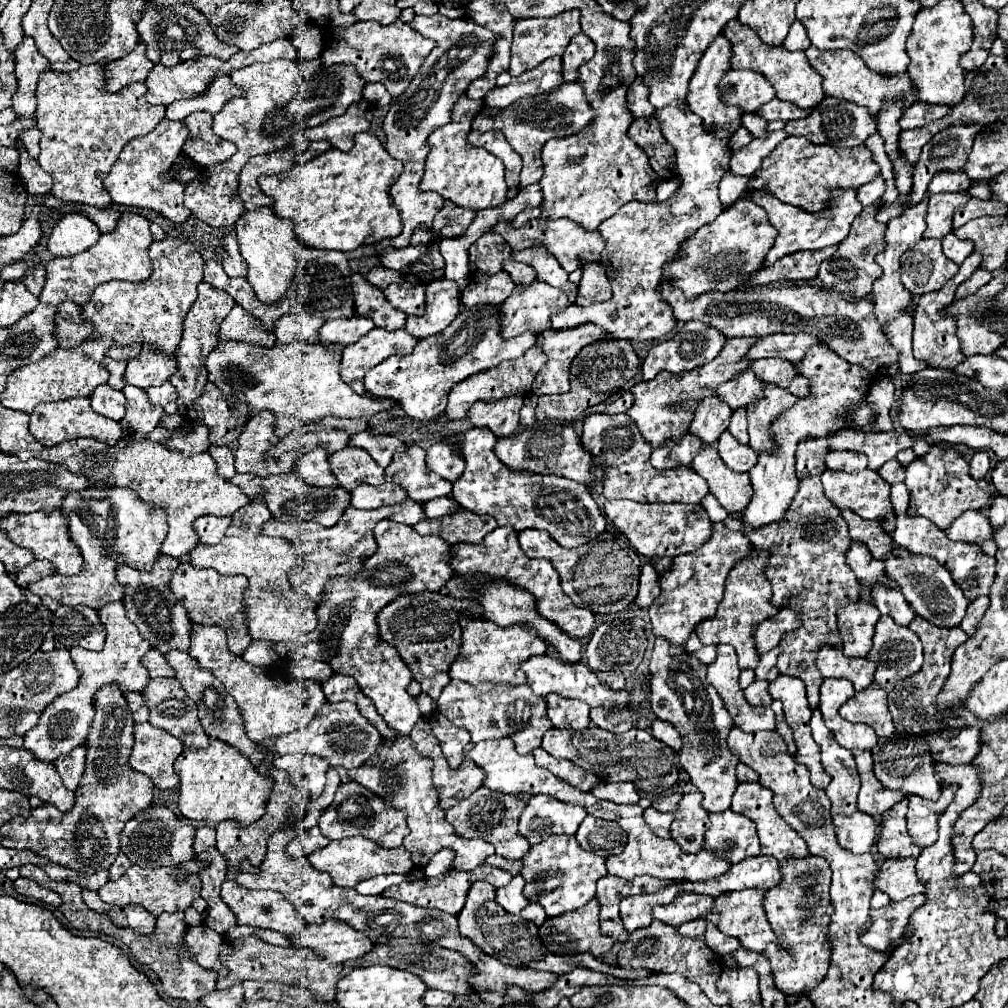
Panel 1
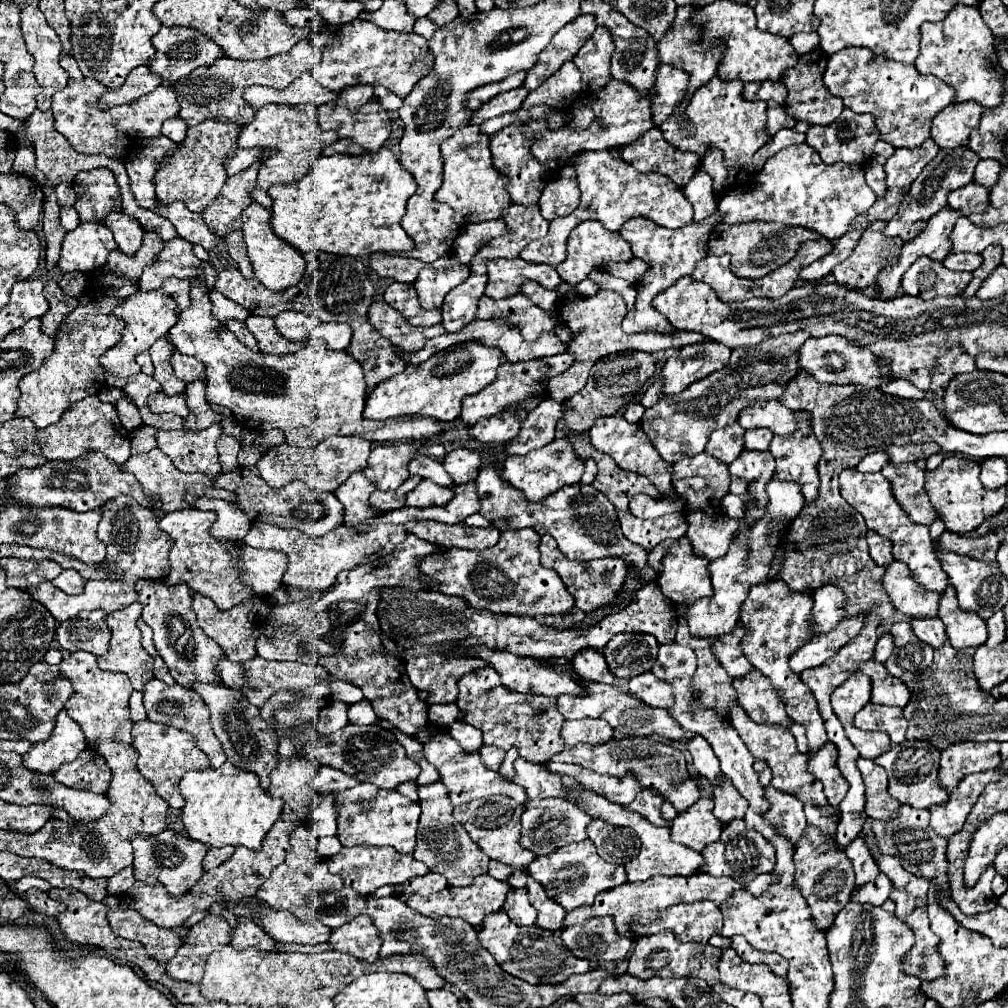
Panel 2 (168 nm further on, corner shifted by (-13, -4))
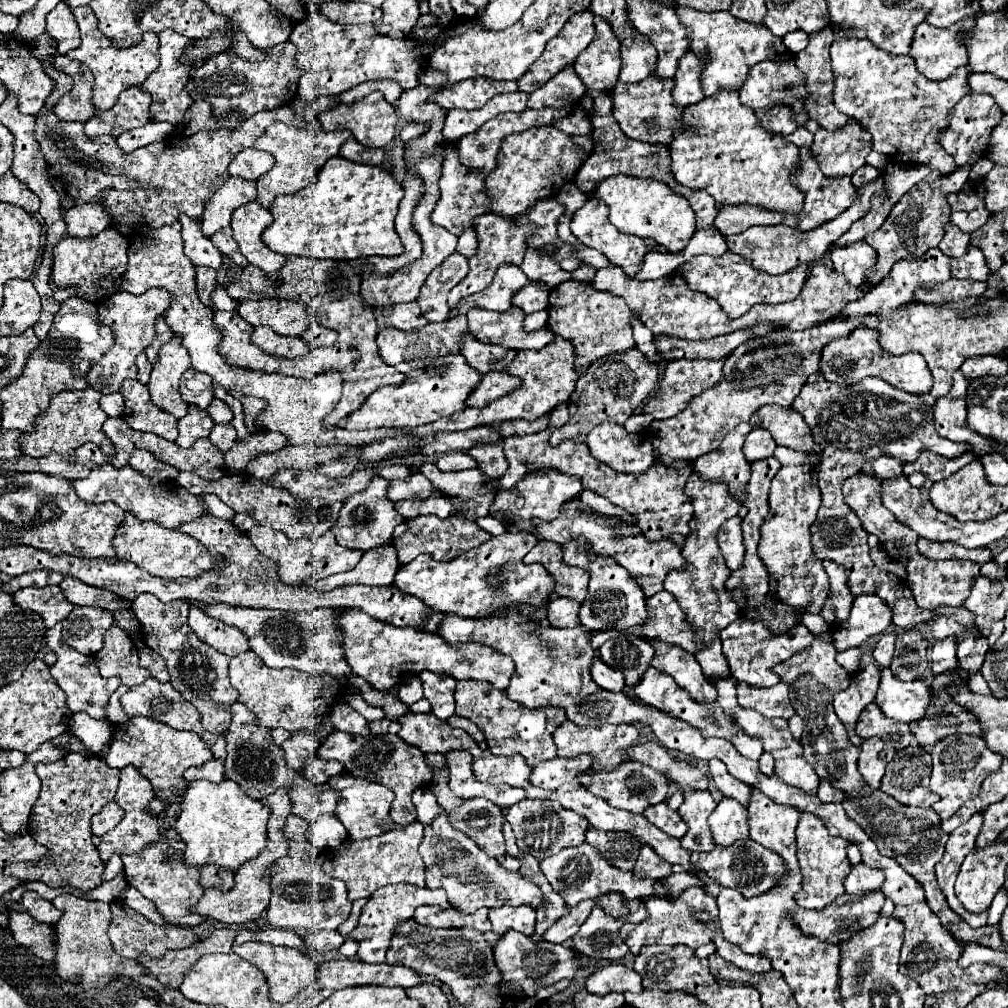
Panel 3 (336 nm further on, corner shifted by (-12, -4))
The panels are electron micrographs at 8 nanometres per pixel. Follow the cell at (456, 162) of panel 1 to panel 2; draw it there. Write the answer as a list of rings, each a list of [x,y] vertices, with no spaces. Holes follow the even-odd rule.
[[[467,125],[461,129],[461,135],[451,135],[441,143],[443,155],[443,185],[435,193],[435,201],[447,203],[455,213],[453,219],[459,227],[499,219],[501,211],[511,205],[511,199],[505,189],[505,175],[499,175],[491,167],[489,137],[479,133],[477,125]]]

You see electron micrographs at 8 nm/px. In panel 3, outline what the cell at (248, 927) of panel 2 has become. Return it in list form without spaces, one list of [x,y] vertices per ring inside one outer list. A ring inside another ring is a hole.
[[[242,943],[242,945],[234,945],[232,951],[236,955],[240,955],[242,959],[254,963],[258,969],[264,971],[268,985],[270,985],[270,999],[276,1003],[286,1003],[290,1001],[298,991],[302,991],[304,987],[308,987],[314,981],[314,973],[316,973],[316,963],[310,961],[308,955],[300,953],[298,949],[292,947],[278,947],[278,945],[270,945],[270,943]]]

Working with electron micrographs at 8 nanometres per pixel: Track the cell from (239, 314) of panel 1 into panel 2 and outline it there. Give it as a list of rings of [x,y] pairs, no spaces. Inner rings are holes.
[[[249,315],[245,319],[247,329],[255,335],[259,349],[265,353],[275,353],[275,355],[291,355],[301,351],[307,343],[293,343],[289,339],[285,339],[283,335],[279,335],[279,331],[273,325],[271,317],[255,317]]]

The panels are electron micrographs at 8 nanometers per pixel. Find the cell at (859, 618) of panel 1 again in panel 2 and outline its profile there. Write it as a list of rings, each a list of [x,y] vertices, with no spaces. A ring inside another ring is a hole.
[[[885,633],[885,635],[877,641],[877,645],[875,645],[875,655],[873,655],[873,659],[879,661],[879,663],[885,663],[885,661],[889,659],[891,651],[893,651],[893,637],[891,637],[889,633]]]

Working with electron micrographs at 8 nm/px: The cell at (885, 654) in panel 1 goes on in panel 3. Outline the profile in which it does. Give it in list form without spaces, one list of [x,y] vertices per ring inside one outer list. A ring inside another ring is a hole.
[[[904,629],[896,635],[896,651],[892,659],[892,673],[900,681],[914,681],[924,675],[928,667],[926,659],[928,641],[918,629]]]

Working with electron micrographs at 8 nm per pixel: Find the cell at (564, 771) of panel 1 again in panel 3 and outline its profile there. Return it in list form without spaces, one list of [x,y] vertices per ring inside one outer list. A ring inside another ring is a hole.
[[[624,761],[622,767],[614,771],[596,771],[596,769],[586,769],[578,773],[576,777],[590,793],[606,799],[616,809],[624,809],[630,813],[642,813],[646,807],[656,805],[660,801],[666,801],[668,795],[668,779],[660,773],[650,769],[648,765],[634,763],[634,761]]]

